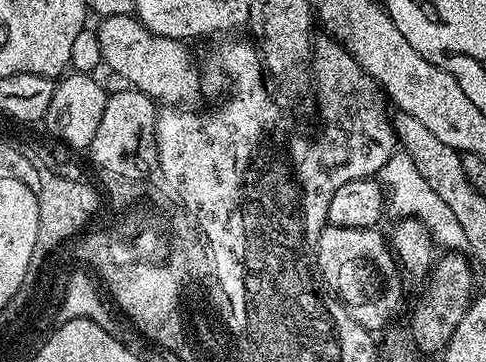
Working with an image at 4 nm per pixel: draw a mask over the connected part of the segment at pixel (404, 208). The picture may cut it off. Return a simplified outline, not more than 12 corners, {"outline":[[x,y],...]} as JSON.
{"outline":[[401,148],[377,178],[386,209],[444,251],[467,250],[449,204]]}

